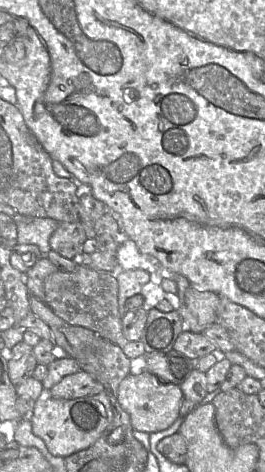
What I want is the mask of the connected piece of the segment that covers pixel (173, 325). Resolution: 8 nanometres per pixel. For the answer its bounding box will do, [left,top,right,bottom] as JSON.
[140,308,182,353]

